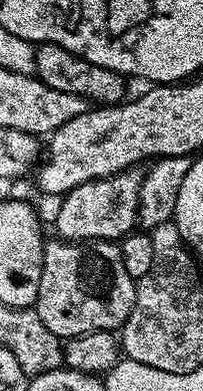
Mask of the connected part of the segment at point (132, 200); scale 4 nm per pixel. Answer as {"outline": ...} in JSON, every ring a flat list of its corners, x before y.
{"outline":[[139,167,129,168,116,176,91,180,63,193,61,209,54,216,55,235,69,242,111,240,119,242,137,227,139,188,145,173]]}

